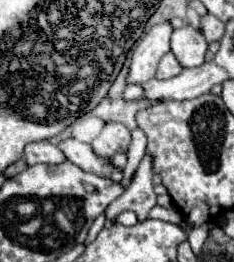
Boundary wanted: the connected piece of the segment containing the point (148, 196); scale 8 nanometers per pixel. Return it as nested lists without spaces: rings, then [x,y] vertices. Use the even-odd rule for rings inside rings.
[[[145,156],[135,172],[135,178],[131,180],[129,188],[115,200],[111,202],[107,208],[105,208],[105,218],[107,220],[115,220],[121,212],[125,210],[133,210],[139,220],[145,220],[149,210],[157,204],[157,194],[153,192],[153,182],[151,182],[151,176],[153,176],[153,168],[151,168],[151,158]]]

